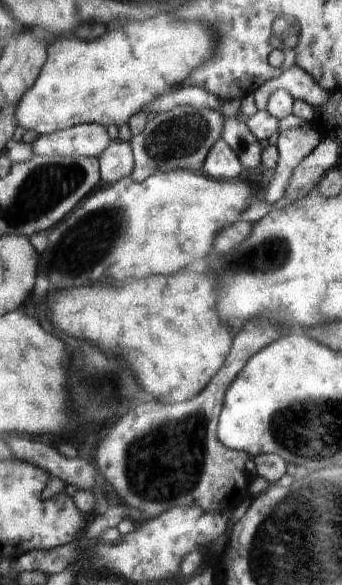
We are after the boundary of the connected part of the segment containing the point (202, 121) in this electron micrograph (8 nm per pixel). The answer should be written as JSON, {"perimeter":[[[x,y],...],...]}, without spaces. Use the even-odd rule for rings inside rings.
{"perimeter":[[[176,106],[151,115],[142,133],[132,136],[128,142],[135,161],[130,176],[134,181],[141,182],[153,173],[164,173],[173,169],[202,173],[210,148],[221,138],[226,118],[218,110],[196,109],[192,106]]]}

